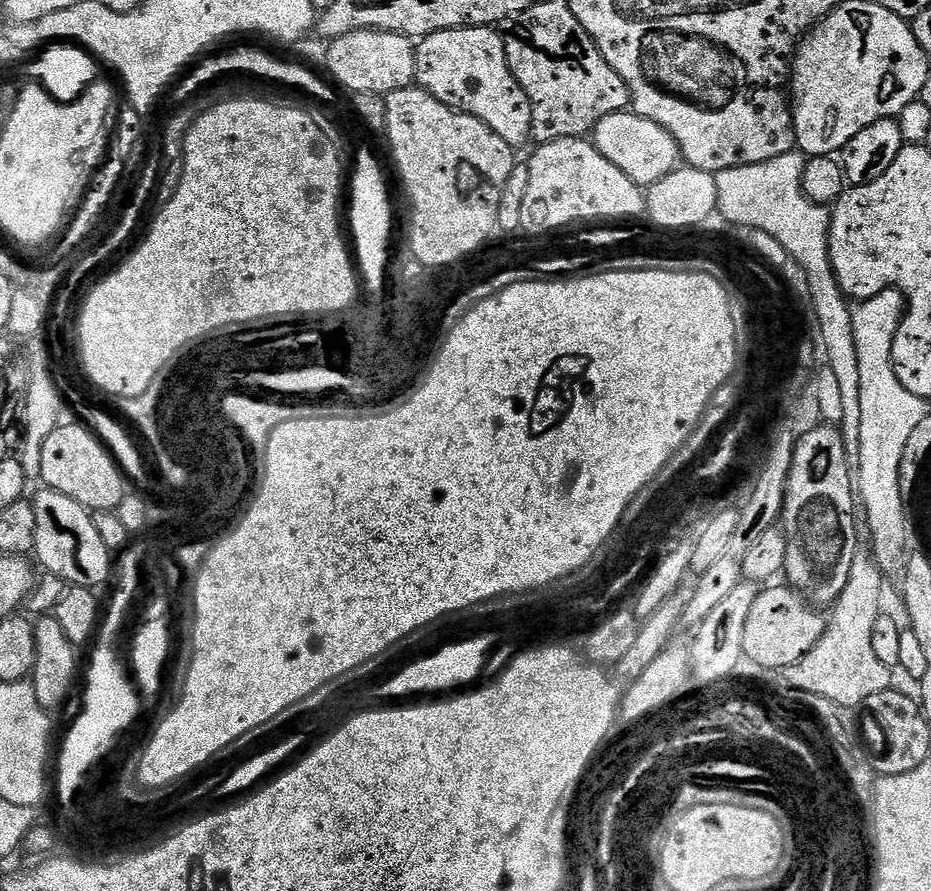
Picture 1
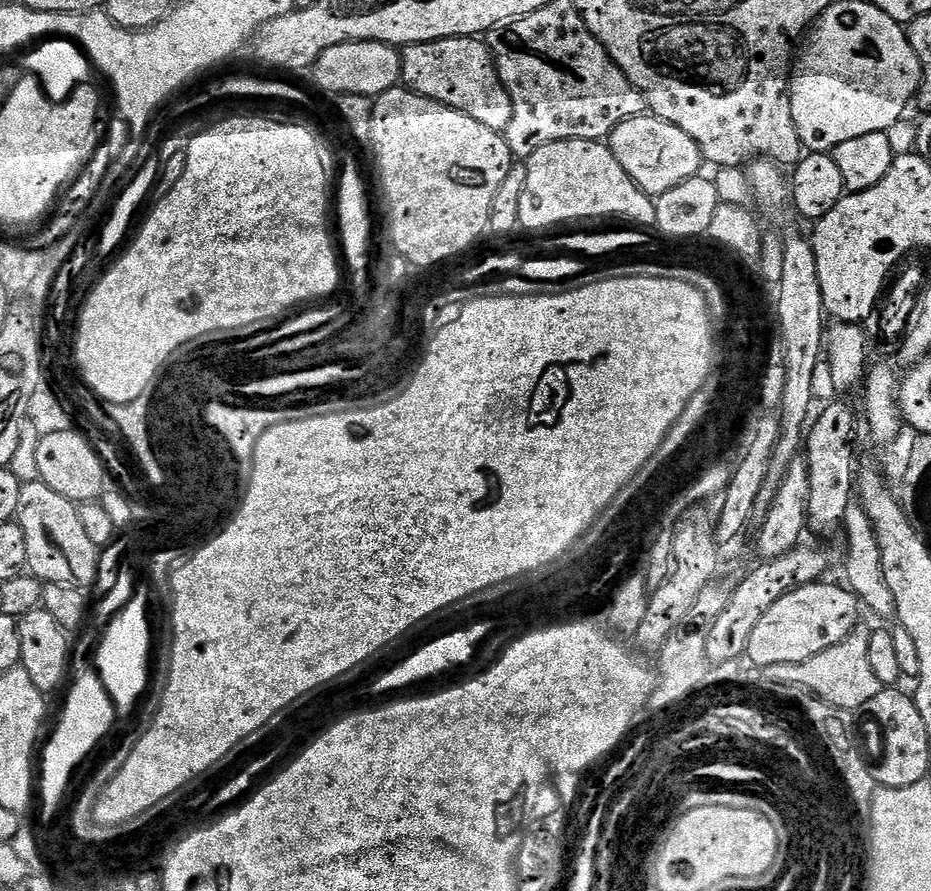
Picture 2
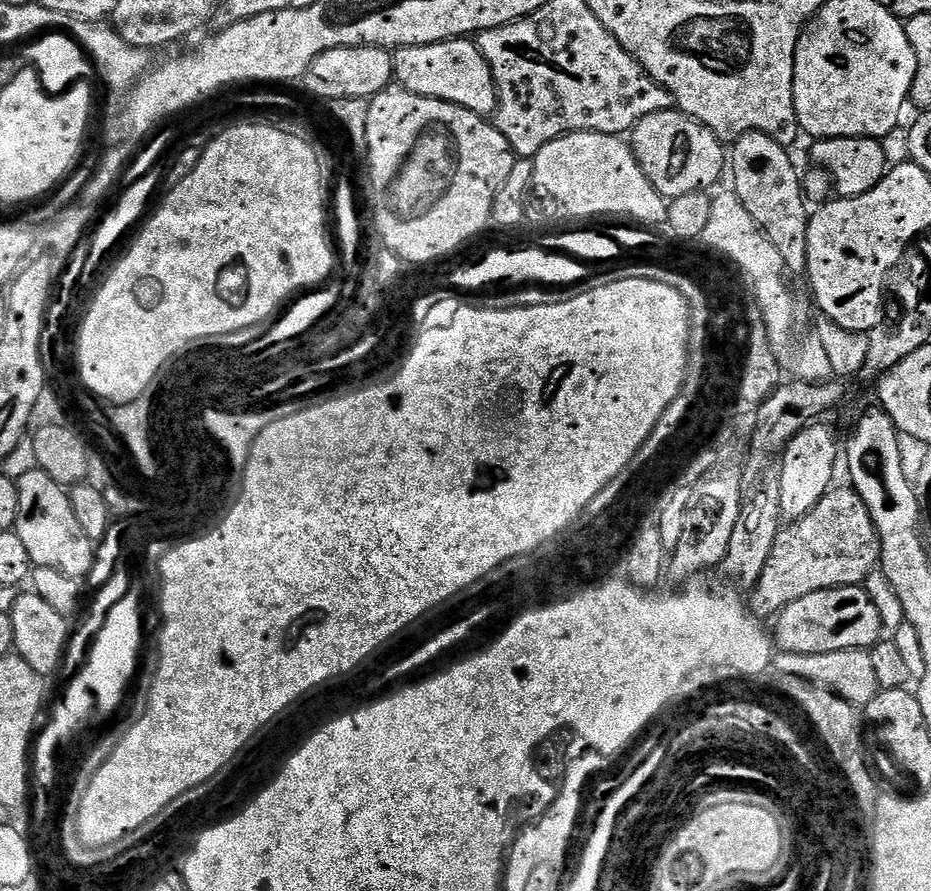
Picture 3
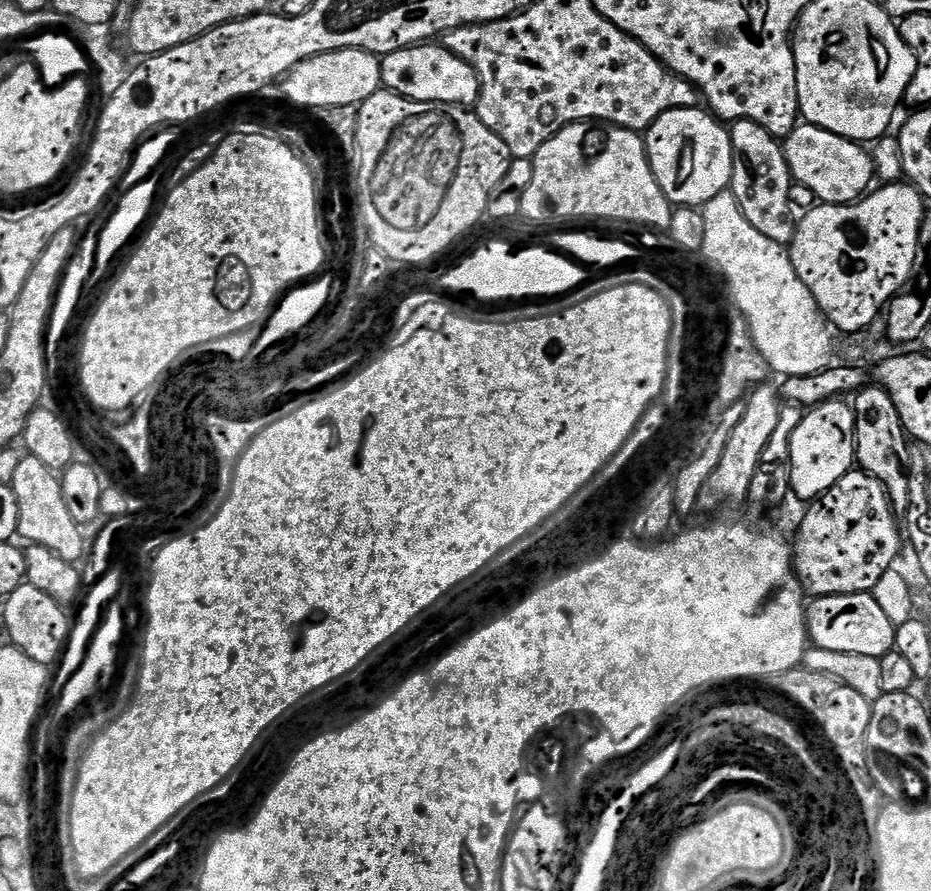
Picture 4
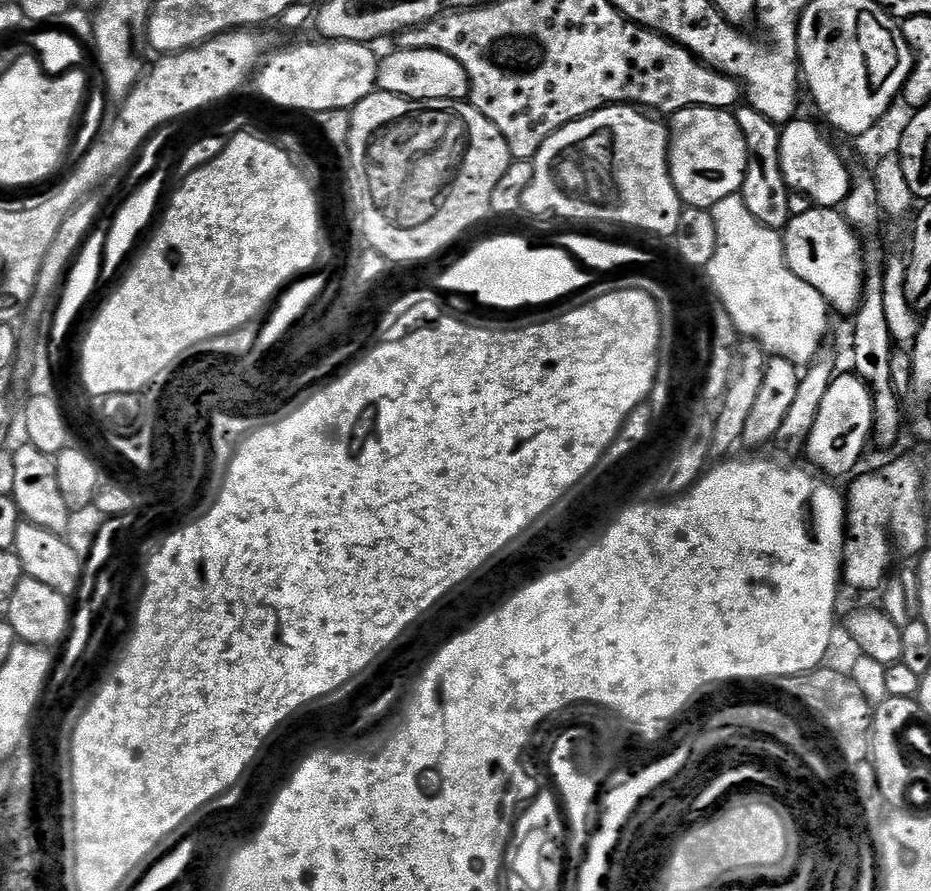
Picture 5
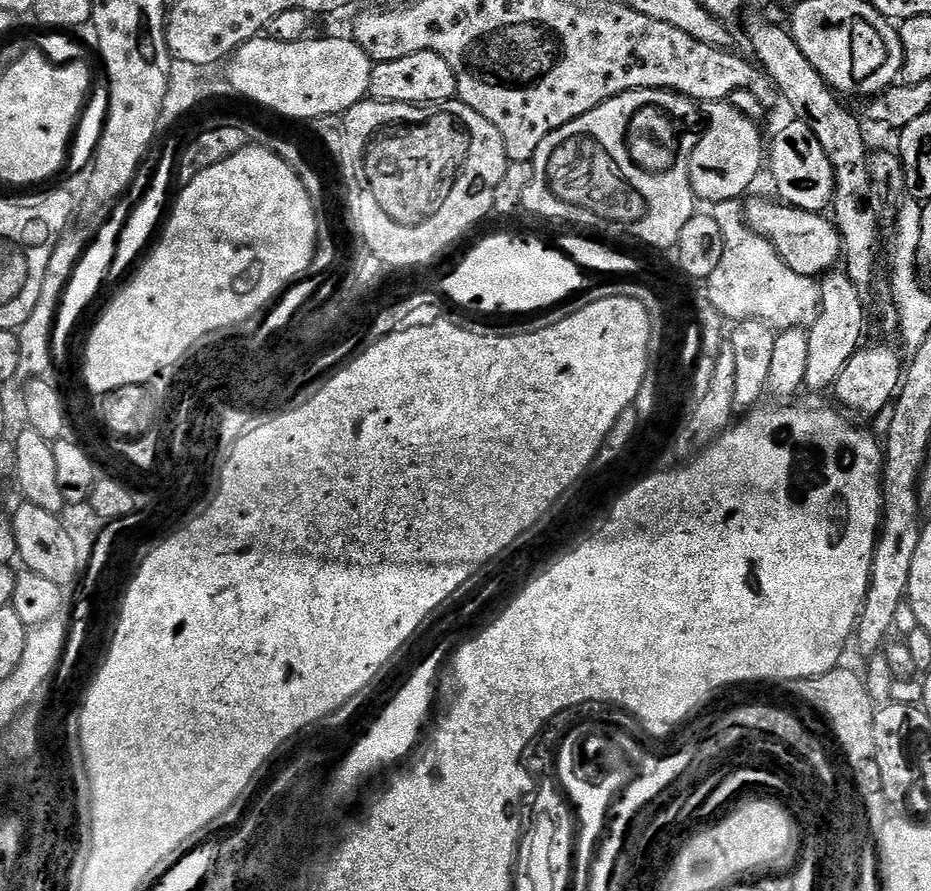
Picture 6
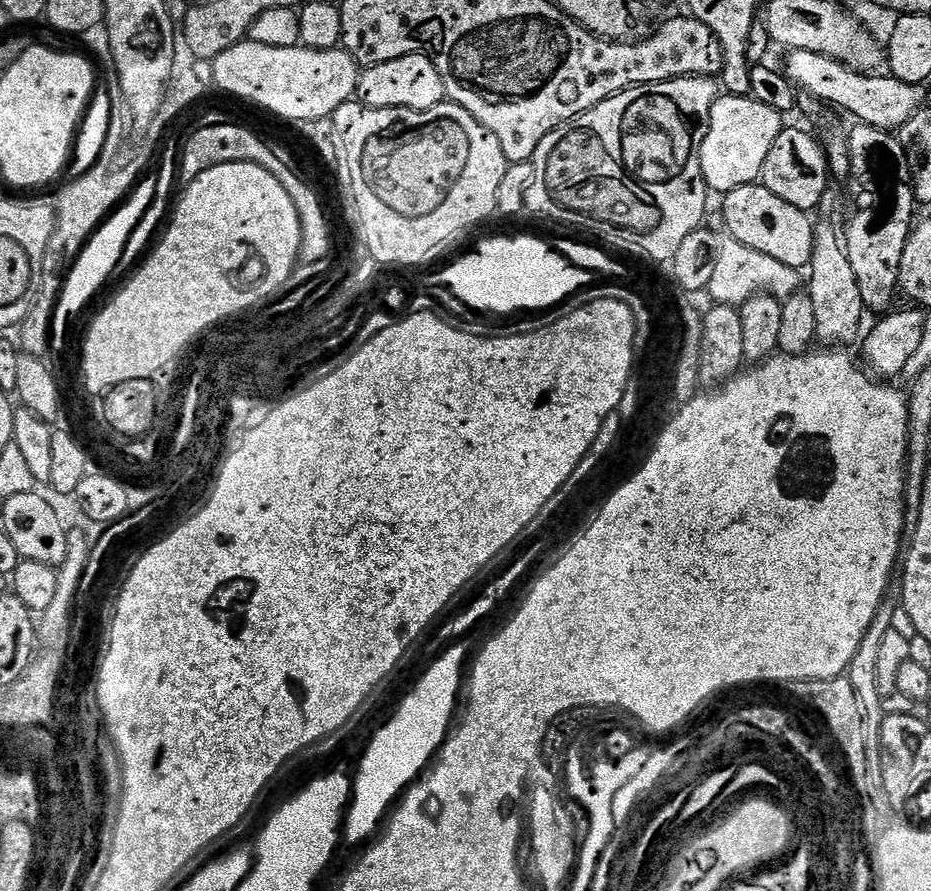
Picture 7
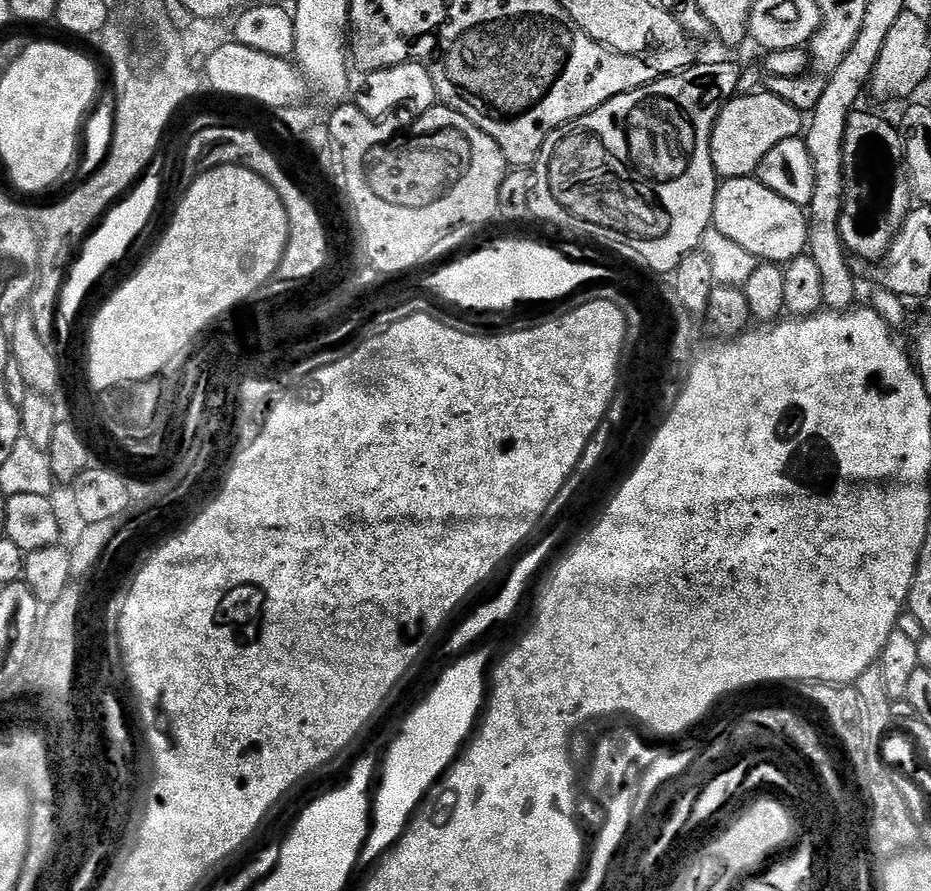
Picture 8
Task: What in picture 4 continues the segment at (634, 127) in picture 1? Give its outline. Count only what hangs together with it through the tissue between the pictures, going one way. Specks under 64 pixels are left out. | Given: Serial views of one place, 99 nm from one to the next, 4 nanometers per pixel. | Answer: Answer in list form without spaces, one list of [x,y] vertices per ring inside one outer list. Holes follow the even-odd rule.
[[[697,106],[671,108],[668,112],[663,112],[648,128],[646,147],[650,170],[669,204],[682,208],[700,208],[710,202],[710,198],[718,198],[718,194],[729,191],[734,166],[732,134],[711,111]]]

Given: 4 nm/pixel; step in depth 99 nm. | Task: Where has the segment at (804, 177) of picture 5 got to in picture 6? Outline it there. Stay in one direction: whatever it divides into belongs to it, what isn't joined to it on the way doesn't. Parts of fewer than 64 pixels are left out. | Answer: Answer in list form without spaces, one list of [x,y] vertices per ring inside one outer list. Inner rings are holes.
[[[795,118],[789,121],[789,124],[770,140],[770,147],[766,152],[766,164],[769,169],[772,167],[772,180],[776,183],[775,195],[794,208],[823,213],[831,205],[832,196],[836,193],[830,158],[826,158],[826,150],[822,150],[818,138],[814,138],[810,126]]]

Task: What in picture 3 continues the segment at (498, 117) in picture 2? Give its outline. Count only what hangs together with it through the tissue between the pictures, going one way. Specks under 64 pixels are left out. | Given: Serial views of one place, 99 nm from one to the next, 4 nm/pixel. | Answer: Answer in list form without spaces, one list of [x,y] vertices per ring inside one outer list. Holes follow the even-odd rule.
[[[468,38],[443,40],[437,44],[420,44],[395,49],[392,57],[395,83],[419,96],[445,100],[485,118],[496,111],[494,74],[475,43]]]

